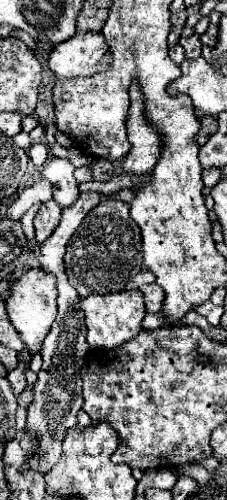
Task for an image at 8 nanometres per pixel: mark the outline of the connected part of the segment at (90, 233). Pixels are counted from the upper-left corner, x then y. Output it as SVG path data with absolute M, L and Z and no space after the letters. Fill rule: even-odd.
M102 196L100 204L72 234L64 262L68 280L78 290L80 298L124 290L128 280L142 270L142 236L138 224L130 218L130 206L110 196Z

